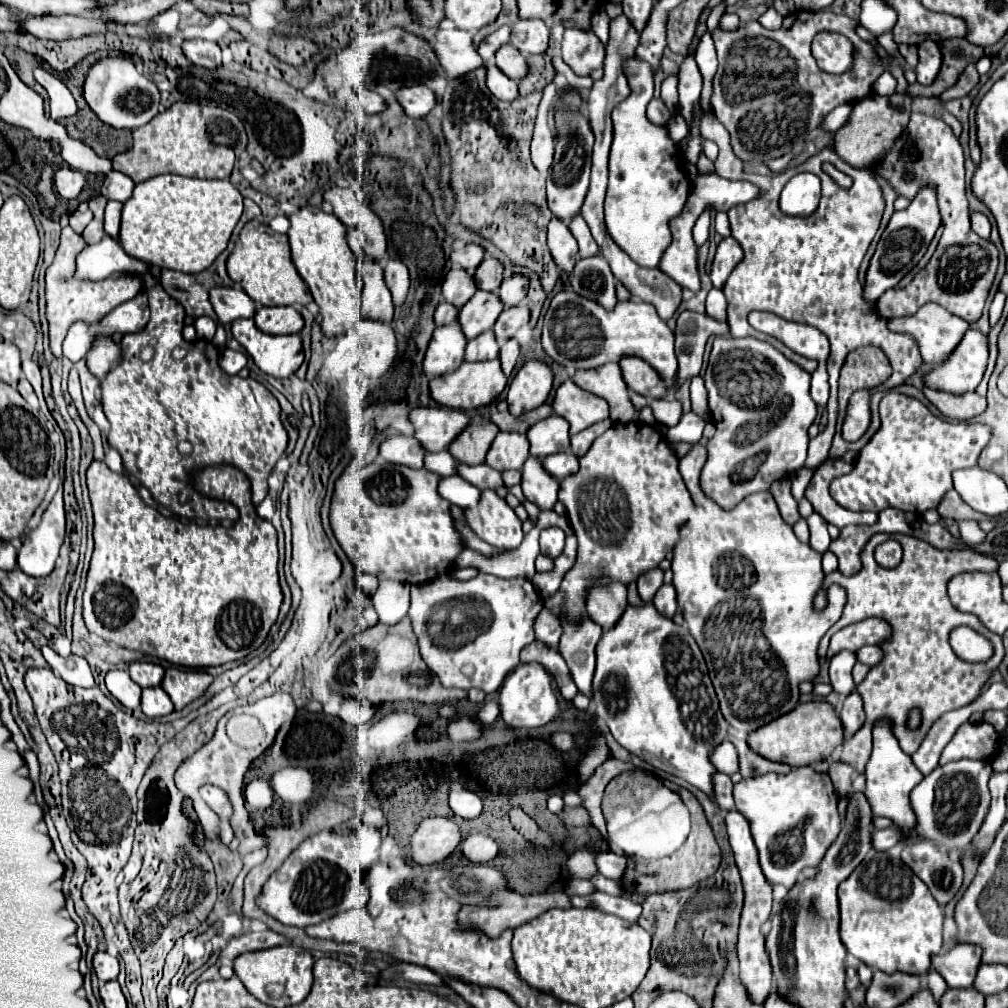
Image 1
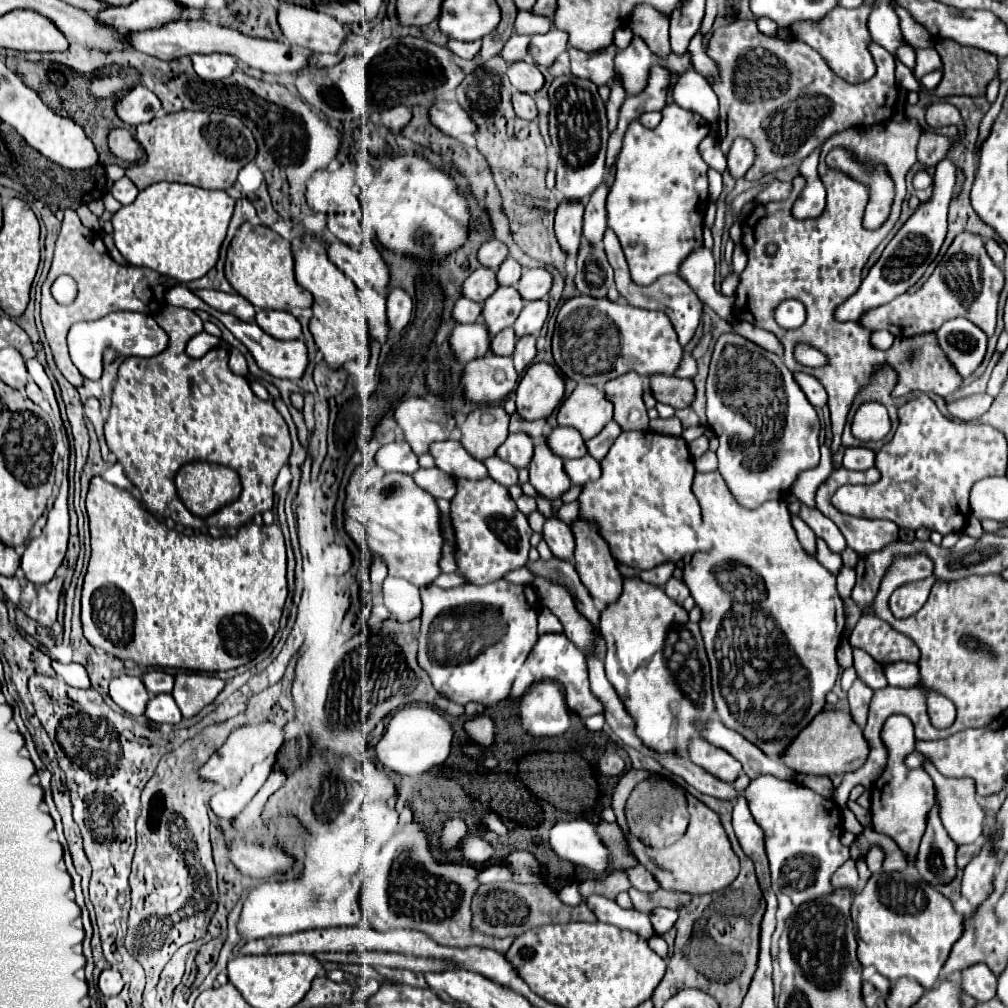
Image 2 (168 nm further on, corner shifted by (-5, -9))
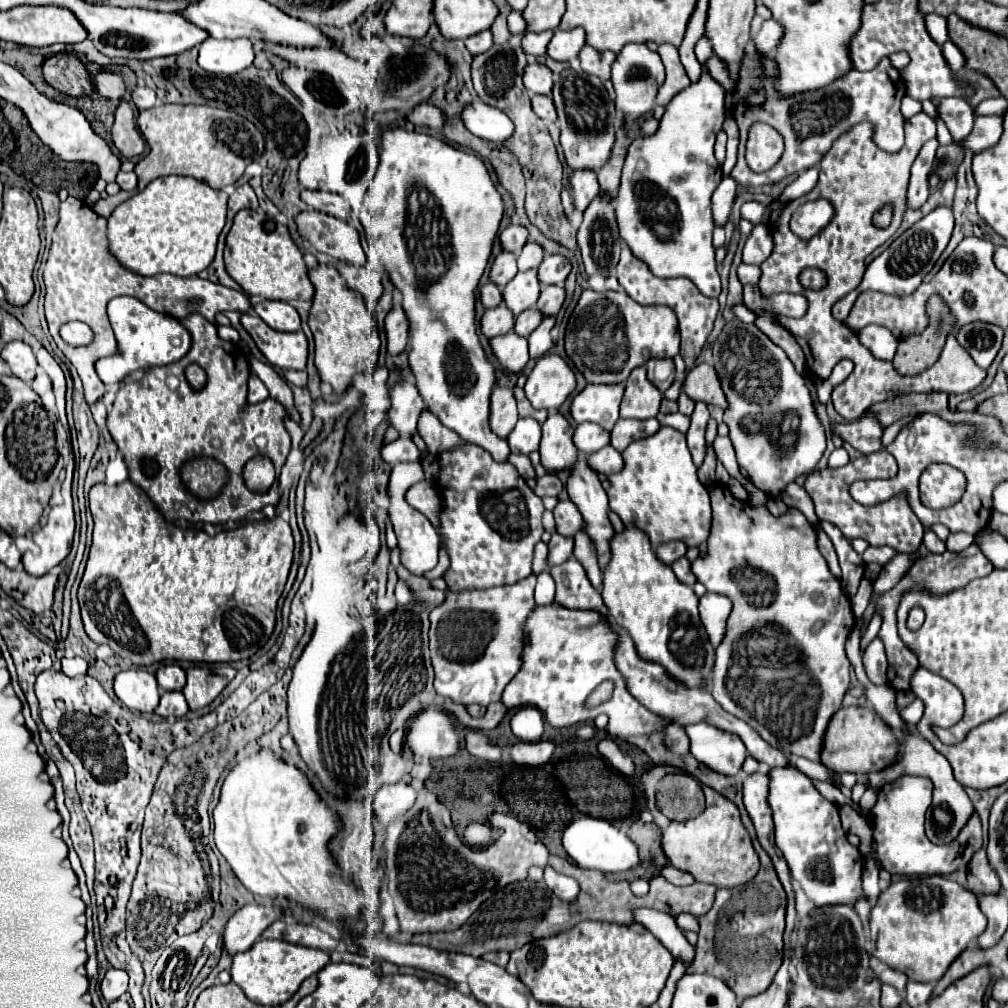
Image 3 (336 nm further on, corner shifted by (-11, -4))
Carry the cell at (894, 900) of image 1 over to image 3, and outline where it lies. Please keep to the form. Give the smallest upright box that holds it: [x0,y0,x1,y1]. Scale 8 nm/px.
[872,876,986,982]

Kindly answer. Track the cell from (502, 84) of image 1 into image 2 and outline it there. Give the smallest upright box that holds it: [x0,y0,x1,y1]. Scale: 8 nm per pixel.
[512,93,538,119]

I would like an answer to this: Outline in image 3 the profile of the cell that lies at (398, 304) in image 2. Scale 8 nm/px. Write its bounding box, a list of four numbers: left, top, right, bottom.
[386,306,408,356]

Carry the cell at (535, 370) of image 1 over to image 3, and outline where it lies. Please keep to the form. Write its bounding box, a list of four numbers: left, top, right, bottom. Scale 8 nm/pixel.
[526,356,576,412]

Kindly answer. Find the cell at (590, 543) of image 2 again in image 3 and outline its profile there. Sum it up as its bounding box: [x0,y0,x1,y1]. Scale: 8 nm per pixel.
[566,456,614,568]

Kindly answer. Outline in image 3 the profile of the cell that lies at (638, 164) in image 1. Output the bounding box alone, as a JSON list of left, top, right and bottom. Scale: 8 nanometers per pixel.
[616,38,726,298]

